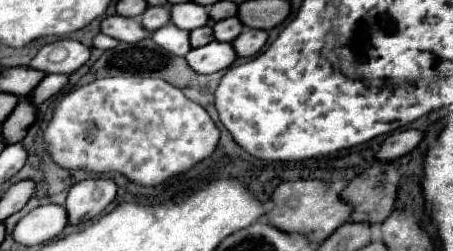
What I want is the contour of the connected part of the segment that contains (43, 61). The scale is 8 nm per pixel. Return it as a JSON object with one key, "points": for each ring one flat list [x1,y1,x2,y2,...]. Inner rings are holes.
{"points":[[61,39,55,43,45,45,29,63,31,69,43,71,45,75,51,73,63,73,71,75,77,71,85,61,89,59,89,47,85,47,79,41]]}

